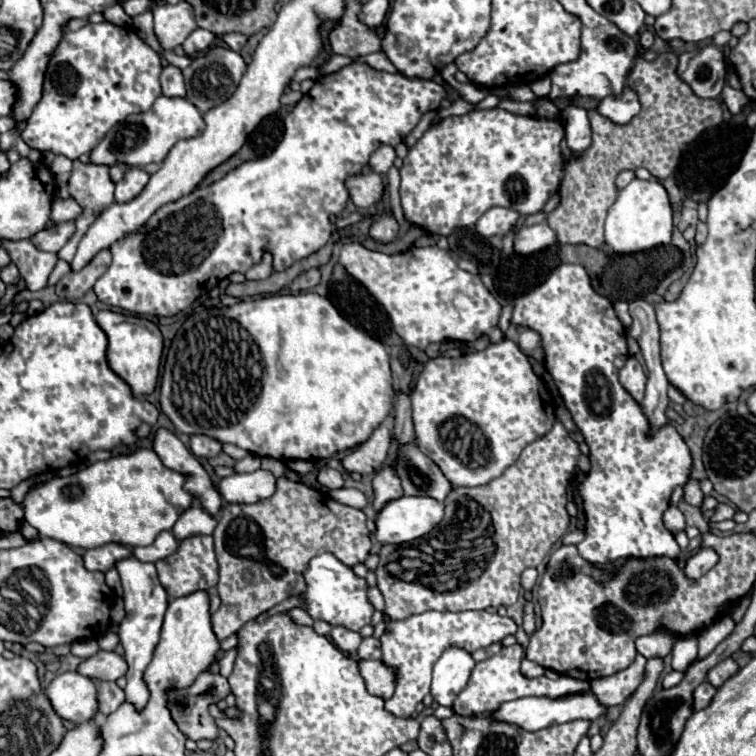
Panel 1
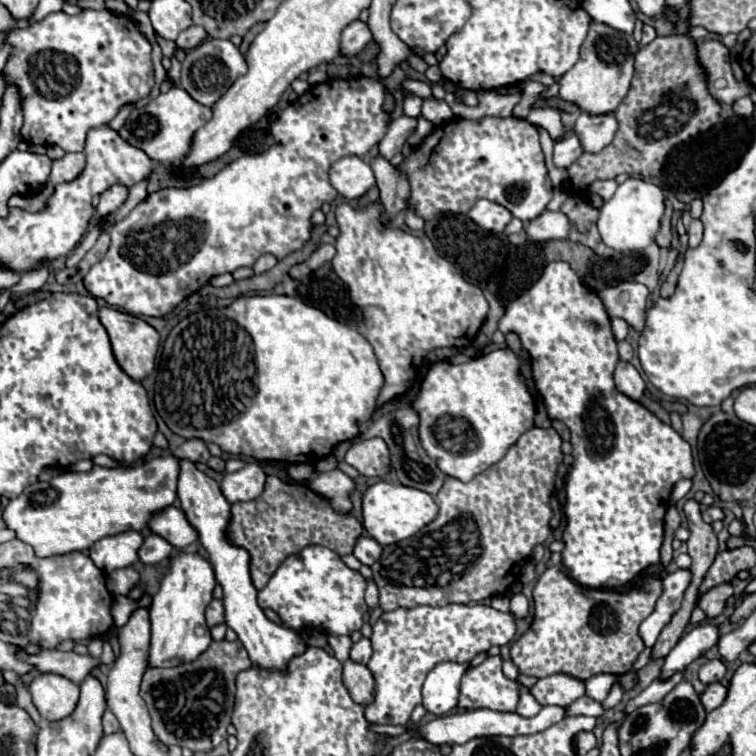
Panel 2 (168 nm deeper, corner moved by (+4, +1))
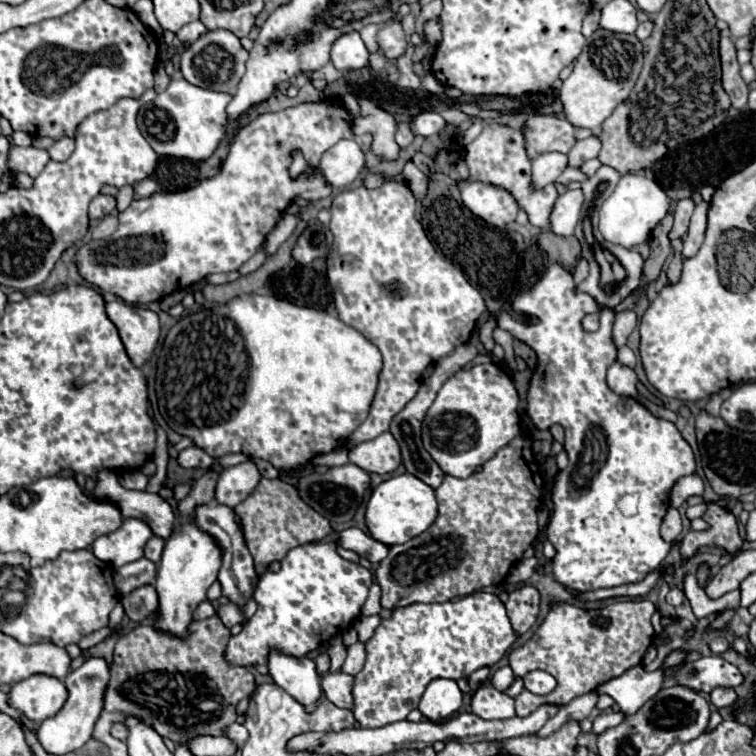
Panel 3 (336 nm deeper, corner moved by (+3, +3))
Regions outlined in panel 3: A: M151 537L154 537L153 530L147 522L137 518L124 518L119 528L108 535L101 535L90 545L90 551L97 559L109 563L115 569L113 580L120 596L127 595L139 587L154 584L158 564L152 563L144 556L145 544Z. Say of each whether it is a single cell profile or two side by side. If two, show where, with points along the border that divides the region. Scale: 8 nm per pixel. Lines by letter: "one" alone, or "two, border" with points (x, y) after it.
A: two, border (143, 556), (126, 562), (115, 569)

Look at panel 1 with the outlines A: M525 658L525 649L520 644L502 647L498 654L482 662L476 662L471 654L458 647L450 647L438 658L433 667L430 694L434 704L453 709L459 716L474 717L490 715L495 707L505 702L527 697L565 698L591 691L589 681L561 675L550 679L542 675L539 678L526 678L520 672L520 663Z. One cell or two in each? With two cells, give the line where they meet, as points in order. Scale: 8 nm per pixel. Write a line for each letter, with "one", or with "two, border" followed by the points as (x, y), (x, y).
A: two, border (477, 663), (473, 666), (466, 685), (455, 696), (451, 707)

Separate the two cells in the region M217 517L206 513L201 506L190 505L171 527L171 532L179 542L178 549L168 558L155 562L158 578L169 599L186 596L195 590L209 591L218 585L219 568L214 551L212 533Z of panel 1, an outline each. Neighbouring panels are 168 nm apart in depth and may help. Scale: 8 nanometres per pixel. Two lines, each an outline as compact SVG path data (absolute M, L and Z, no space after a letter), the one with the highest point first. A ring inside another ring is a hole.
M190 505L171 527L177 542L186 538L212 535L217 524L217 517L206 513L201 506Z
M211 535L186 538L181 540L178 549L168 558L155 562L158 578L169 599L186 596L195 590L209 591L218 585L219 568Z

